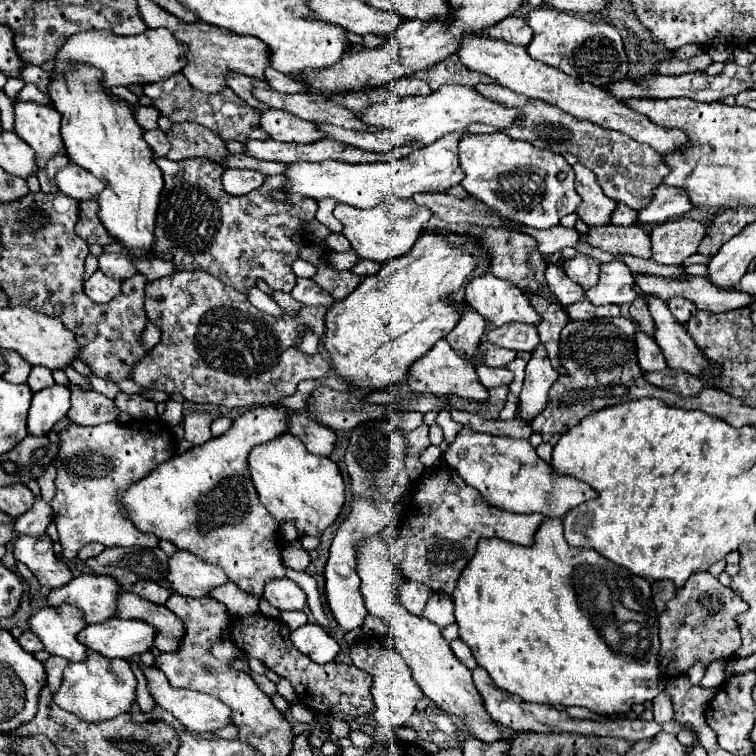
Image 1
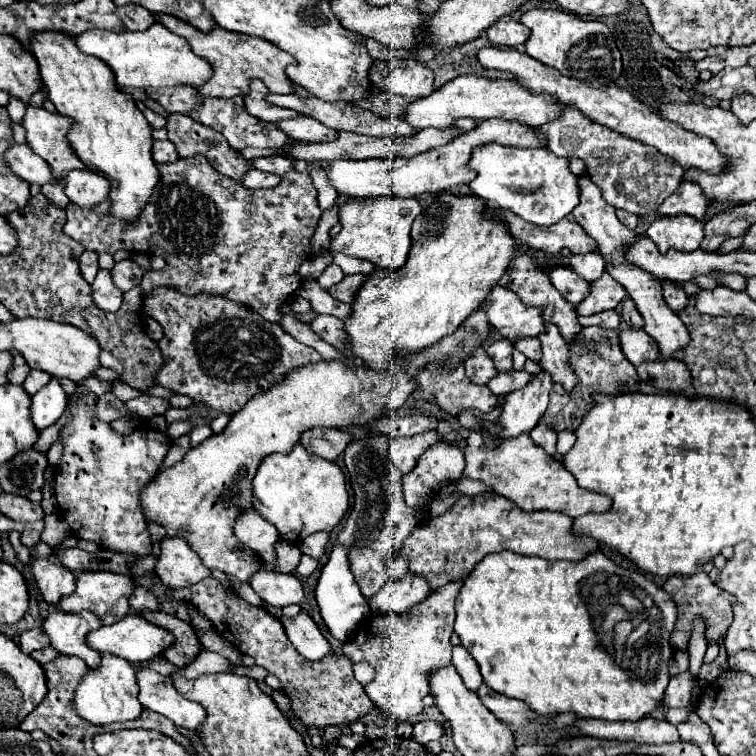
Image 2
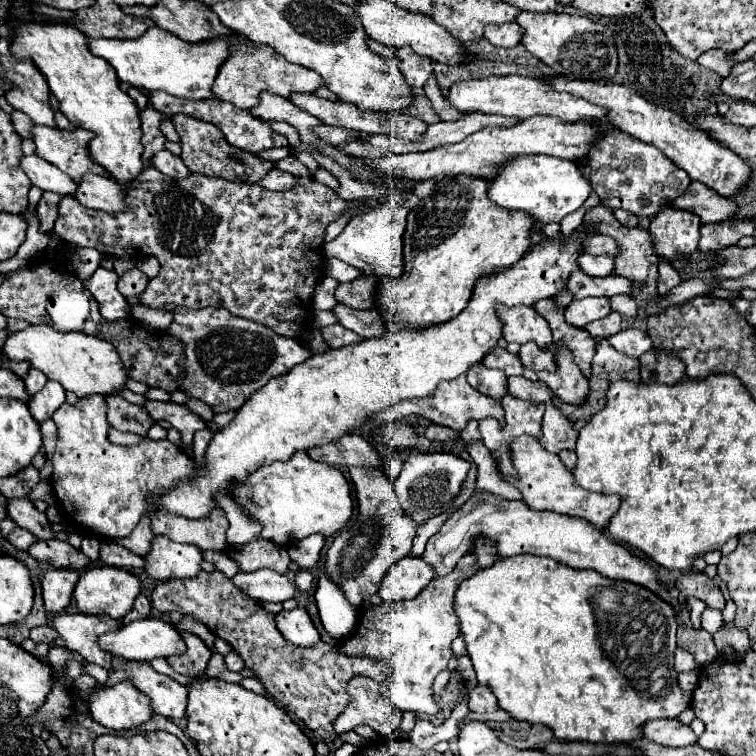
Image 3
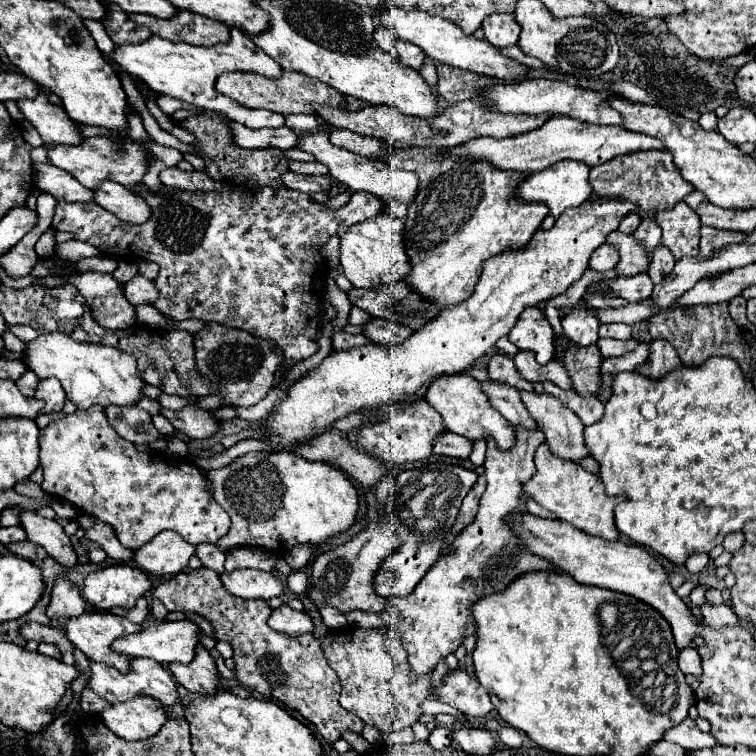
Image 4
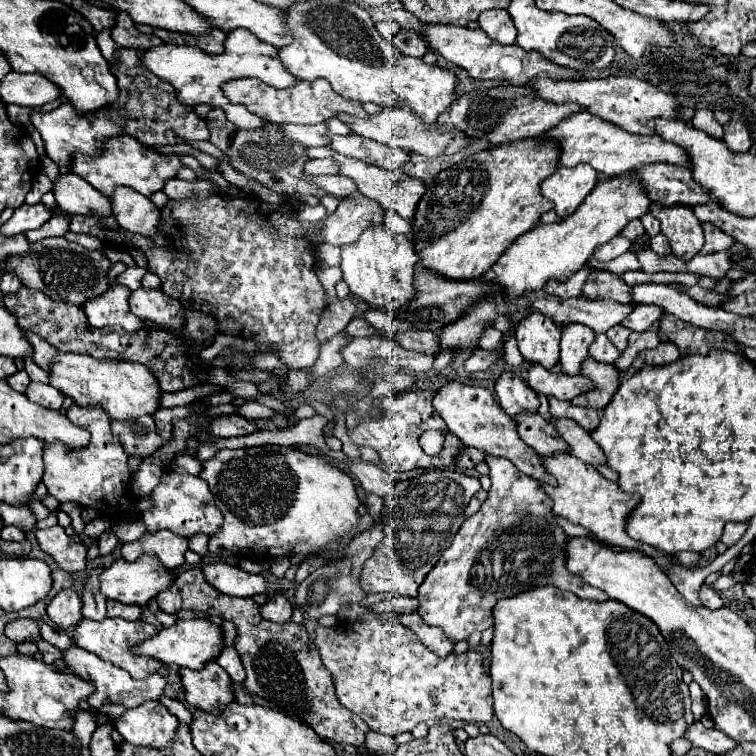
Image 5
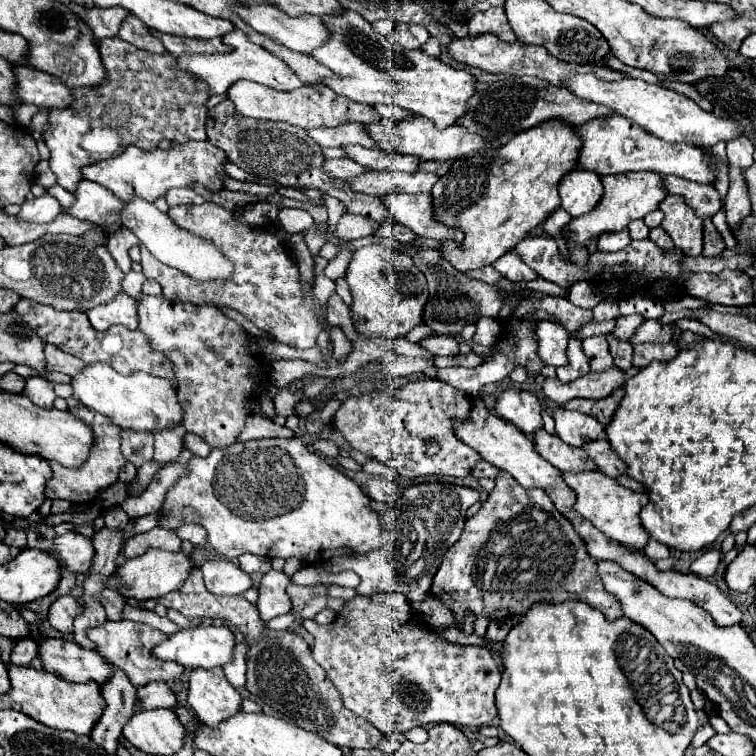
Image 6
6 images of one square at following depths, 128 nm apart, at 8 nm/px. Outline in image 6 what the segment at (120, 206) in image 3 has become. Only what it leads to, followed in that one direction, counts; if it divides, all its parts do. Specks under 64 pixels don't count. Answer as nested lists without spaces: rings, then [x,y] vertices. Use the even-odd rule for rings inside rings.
[[[134,196],[124,204],[120,218],[122,218],[122,226],[132,230],[138,236],[140,244],[144,244],[162,264],[178,268],[180,272],[196,280],[216,280],[216,278],[228,278],[232,274],[232,262],[226,260],[216,246],[208,244],[208,240],[192,236],[190,232],[184,232],[184,228],[178,228],[168,218],[168,214],[162,214],[152,202]]]

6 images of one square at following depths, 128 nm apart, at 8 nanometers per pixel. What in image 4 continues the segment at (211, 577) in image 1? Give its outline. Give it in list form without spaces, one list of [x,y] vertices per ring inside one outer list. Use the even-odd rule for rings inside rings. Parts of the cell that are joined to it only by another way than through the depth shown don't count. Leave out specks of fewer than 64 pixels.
[[[164,530],[134,552],[136,564],[154,576],[172,576],[188,566],[194,546],[172,530]]]

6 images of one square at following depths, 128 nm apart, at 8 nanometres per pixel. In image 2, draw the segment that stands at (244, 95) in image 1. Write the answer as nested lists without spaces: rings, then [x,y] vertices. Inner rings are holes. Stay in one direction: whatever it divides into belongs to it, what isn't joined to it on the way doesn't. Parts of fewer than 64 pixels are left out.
[[[250,80],[250,92],[244,96],[244,104],[252,116],[266,120],[266,122],[276,122],[276,120],[298,116],[298,112],[290,112],[286,108],[278,108],[266,102],[264,100],[266,94],[268,94],[268,88],[260,80]]]

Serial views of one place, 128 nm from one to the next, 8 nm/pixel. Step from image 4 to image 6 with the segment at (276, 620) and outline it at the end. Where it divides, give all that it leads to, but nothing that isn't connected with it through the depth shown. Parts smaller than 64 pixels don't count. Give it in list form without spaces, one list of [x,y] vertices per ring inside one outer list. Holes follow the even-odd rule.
[[[268,570],[260,582],[258,588],[258,612],[262,620],[272,620],[276,616],[288,614],[292,610],[290,598],[286,594],[286,586],[290,584],[290,578],[284,572],[276,572],[276,570]]]

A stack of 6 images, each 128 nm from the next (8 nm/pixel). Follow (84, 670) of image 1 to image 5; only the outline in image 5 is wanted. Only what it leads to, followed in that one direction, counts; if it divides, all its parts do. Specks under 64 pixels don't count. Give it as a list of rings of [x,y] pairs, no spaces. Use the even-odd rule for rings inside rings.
[[[158,700],[144,702],[116,718],[116,730],[126,742],[152,748],[164,748],[164,744],[172,744],[176,724],[178,718],[170,714],[170,710]]]

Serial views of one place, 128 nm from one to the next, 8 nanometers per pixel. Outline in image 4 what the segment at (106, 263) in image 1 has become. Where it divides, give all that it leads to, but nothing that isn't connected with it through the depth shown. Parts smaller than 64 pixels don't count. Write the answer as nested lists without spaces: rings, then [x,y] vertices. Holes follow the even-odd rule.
[[[136,274],[132,280],[126,282],[124,296],[128,298],[130,304],[150,304],[156,300],[158,292],[156,292],[152,280],[146,280],[144,276]]]

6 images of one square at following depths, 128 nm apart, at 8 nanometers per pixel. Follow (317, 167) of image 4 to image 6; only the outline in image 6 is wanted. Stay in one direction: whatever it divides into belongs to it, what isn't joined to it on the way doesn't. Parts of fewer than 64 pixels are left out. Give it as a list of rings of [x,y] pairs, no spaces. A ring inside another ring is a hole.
[[[338,158],[338,160],[326,160],[322,166],[330,176],[340,178],[340,180],[348,180],[352,176],[358,176],[358,172],[362,172],[364,168],[360,164],[356,164],[350,158]]]

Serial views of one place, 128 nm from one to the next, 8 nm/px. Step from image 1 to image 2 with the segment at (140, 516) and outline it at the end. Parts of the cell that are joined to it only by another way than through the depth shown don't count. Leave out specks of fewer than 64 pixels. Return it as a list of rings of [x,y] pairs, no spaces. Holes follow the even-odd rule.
[[[478,308],[452,336],[434,344],[428,352],[412,356],[408,364],[396,364],[396,368],[390,368],[388,372],[356,366],[350,352],[348,364],[324,360],[292,372],[290,380],[284,380],[280,388],[272,388],[272,392],[266,392],[264,396],[254,396],[230,418],[220,434],[212,434],[200,446],[190,448],[172,468],[160,470],[158,476],[140,490],[144,518],[152,524],[160,524],[166,530],[166,536],[184,538],[210,570],[222,570],[248,584],[250,576],[264,568],[264,562],[252,548],[234,536],[234,526],[238,516],[252,508],[252,478],[260,460],[272,452],[288,454],[300,440],[300,434],[308,428],[362,426],[380,414],[400,408],[416,388],[414,376],[418,370],[432,360],[448,364],[462,362],[472,348],[484,342],[486,334],[488,318],[484,316],[484,310]]]

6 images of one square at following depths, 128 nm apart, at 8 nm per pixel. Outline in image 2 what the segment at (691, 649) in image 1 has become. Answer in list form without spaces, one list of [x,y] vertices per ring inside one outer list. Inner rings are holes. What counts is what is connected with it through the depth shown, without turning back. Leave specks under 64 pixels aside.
[[[698,572],[694,576],[672,576],[664,582],[662,590],[666,590],[676,608],[678,608],[678,616],[676,616],[676,622],[674,622],[674,630],[672,630],[672,636],[670,636],[670,646],[674,652],[688,652],[688,642],[690,642],[690,636],[692,636],[692,628],[694,628],[694,622],[696,618],[702,618],[706,622],[706,640],[708,642],[720,642],[730,624],[732,624],[732,600],[730,600],[730,594],[714,588],[714,582],[708,578],[706,572]]]

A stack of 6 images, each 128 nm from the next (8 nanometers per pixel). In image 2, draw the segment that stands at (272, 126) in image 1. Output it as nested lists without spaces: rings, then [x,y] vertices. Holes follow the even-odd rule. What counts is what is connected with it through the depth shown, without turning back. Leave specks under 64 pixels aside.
[[[302,114],[296,118],[290,118],[290,120],[280,120],[278,128],[290,140],[300,140],[300,142],[326,142],[326,140],[334,140],[338,136],[336,130],[330,130],[322,122],[302,116]]]

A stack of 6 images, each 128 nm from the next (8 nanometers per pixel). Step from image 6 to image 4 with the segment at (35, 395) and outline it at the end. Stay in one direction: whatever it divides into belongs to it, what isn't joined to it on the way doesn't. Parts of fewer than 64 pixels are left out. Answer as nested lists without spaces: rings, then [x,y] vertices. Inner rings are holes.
[[[48,378],[48,380],[40,380],[40,388],[36,390],[36,398],[46,402],[42,414],[56,414],[64,406],[66,392],[64,392],[64,388],[62,388],[62,384],[58,380]]]

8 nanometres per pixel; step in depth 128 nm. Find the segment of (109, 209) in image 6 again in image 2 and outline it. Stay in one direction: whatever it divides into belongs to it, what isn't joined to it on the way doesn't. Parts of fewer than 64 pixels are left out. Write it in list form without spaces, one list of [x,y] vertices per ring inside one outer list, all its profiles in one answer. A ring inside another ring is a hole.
[[[12,144],[8,152],[4,152],[4,160],[18,178],[30,184],[36,182],[42,186],[54,180],[52,172],[48,170],[48,164],[44,164],[44,160],[40,160],[40,156],[36,156],[28,148],[28,144]]]

